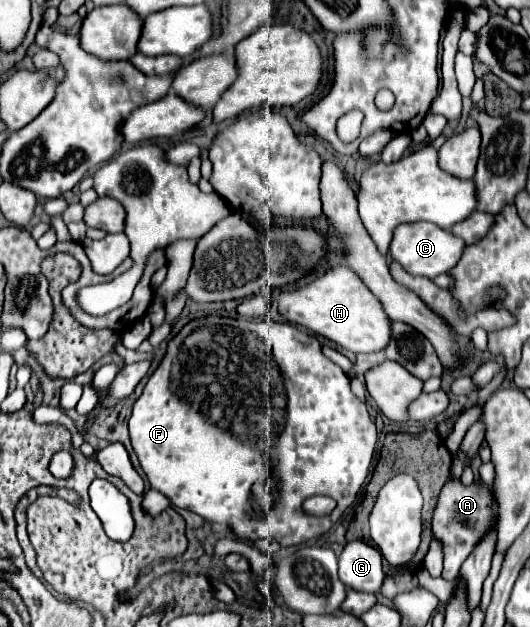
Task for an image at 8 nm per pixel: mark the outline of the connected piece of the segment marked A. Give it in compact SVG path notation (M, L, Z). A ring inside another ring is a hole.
M448 479L438 495L438 503L432 515L432 537L440 541L444 555L444 571L446 579L454 579L458 575L460 565L472 553L472 549L496 527L496 515L492 511L494 497L484 481L472 481L464 485L460 479Z

